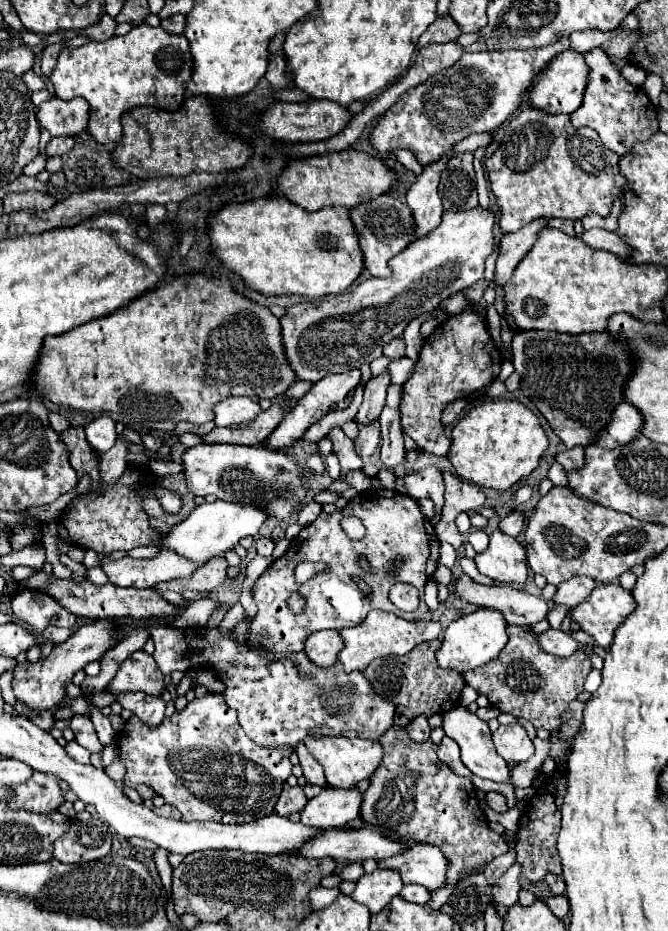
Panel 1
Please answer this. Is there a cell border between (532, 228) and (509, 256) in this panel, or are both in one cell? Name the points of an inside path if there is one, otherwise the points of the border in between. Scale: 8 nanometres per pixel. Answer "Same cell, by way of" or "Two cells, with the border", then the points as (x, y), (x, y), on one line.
Same cell, by way of (517, 251)

